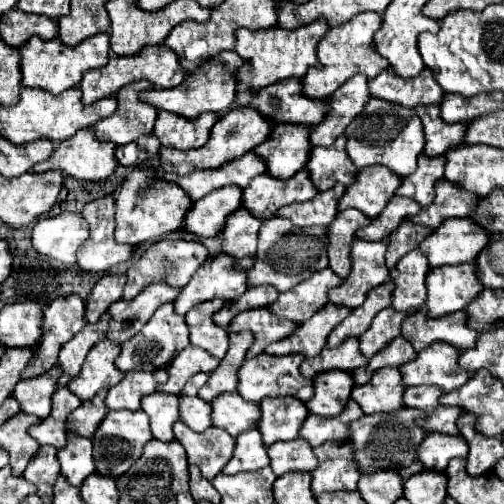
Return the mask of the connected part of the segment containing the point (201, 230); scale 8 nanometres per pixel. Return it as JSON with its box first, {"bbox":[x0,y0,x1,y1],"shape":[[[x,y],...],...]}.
{"bbox":[186,185,242,237],"shape":[[[228,185],[194,203],[186,215],[186,231],[198,237],[216,237],[226,225],[226,217],[242,205],[242,189]]]}

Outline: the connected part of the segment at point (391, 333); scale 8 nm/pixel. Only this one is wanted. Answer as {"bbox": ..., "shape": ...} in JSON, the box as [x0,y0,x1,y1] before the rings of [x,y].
{"bbox":[360,307,408,357],"shape":[[[386,307],[380,311],[370,329],[360,337],[360,349],[366,357],[374,357],[378,351],[382,351],[388,343],[392,343],[400,335],[402,321],[406,319],[408,313],[404,311],[394,311],[394,307]]]}

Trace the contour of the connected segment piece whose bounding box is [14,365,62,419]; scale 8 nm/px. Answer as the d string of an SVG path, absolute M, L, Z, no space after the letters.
M52 367L50 371L42 373L40 377L32 377L20 381L14 389L14 397L18 399L24 413L32 413L38 417L50 415L52 409L52 395L58 389L58 379L62 377L62 367Z

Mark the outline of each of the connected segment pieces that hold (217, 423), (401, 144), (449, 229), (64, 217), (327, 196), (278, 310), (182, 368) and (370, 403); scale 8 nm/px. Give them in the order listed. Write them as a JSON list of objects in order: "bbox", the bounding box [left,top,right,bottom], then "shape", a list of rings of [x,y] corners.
[{"bbox":[212,391,262,437],"shape":[[[236,391],[222,393],[218,399],[214,399],[212,409],[214,427],[226,429],[232,437],[238,437],[242,431],[254,429],[258,425],[258,419],[262,417],[258,405],[242,399],[242,395],[238,395]]]},{"bbox":[346,99,424,177],"shape":[[[372,99],[366,105],[366,111],[356,117],[356,121],[358,123],[350,125],[346,131],[348,135],[346,149],[356,167],[384,165],[402,177],[416,171],[416,159],[424,151],[424,129],[414,109],[382,99]]]},{"bbox":[420,217,490,267],"shape":[[[470,217],[446,219],[430,237],[420,243],[420,251],[430,259],[430,267],[470,263],[486,247],[490,235]]]},{"bbox":[32,213,88,263],"shape":[[[60,213],[40,219],[32,231],[32,243],[38,253],[64,263],[76,261],[78,247],[88,239],[88,223],[80,213]]]},{"bbox":[276,185,344,227],"shape":[[[334,185],[330,191],[318,193],[314,199],[306,203],[296,203],[290,207],[280,207],[276,217],[290,219],[298,227],[310,225],[330,225],[338,215],[338,201],[344,195],[344,185]]]},{"bbox":[270,267,344,323],"shape":[[[326,267],[318,271],[318,275],[306,279],[306,283],[298,283],[298,287],[280,293],[278,301],[270,305],[270,311],[274,311],[274,315],[278,317],[304,323],[328,303],[328,291],[342,285],[342,281],[344,279],[338,279],[338,275],[334,275],[330,267]]]},{"bbox":[158,347,218,395],"shape":[[[186,347],[184,351],[180,351],[174,361],[170,363],[168,367],[168,373],[170,373],[170,379],[164,383],[164,385],[158,385],[158,391],[162,393],[172,393],[172,395],[180,395],[182,387],[186,385],[186,381],[204,371],[204,373],[210,373],[218,367],[218,359],[214,359],[212,355],[208,355],[208,351],[202,351],[200,347]]]},{"bbox":[352,367,406,413],"shape":[[[398,367],[378,369],[370,383],[358,385],[352,391],[352,399],[364,409],[364,413],[394,413],[404,407],[402,391],[406,385],[402,383],[402,375]]]}]

